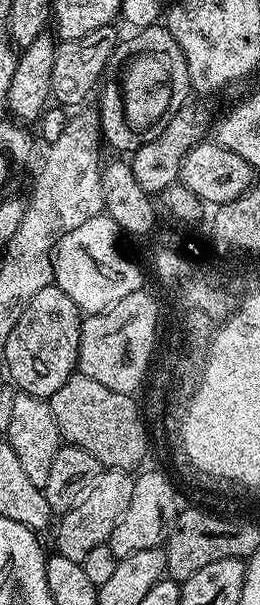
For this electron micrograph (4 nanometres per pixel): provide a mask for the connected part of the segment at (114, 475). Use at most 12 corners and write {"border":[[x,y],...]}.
{"border":[[102,471],[60,513],[56,551],[80,561],[131,506],[134,477]]}

